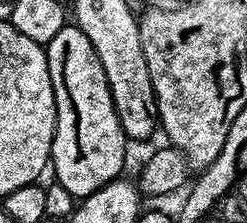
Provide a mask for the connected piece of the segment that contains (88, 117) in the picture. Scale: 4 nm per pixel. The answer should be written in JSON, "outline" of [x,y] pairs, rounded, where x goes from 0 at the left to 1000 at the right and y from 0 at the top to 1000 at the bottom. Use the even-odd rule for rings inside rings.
{"outline":[[[271,103],[243,157],[227,157],[227,175],[194,188],[178,215],[194,265],[194,336],[211,354],[211,408],[227,444],[227,587],[202,682],[211,776],[219,758],[215,807],[304,892],[328,892],[498,789],[494,753],[510,740],[518,619],[486,570],[486,534],[453,462],[453,408],[437,390],[437,354],[421,354],[421,300],[405,300],[405,265],[372,193],[356,193],[340,139],[324,139],[296,103]]]}

